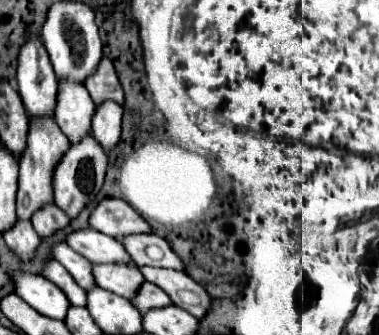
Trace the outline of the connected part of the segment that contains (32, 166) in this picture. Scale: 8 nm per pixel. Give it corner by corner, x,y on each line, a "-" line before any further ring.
38,118
30,122
28,130
28,146
26,152
20,158
20,178
18,178
18,200
16,210
20,220
30,220
34,212
40,208
54,204
54,188
52,188
52,174
62,156
68,152
66,148
70,142
66,142
66,136
62,130
58,130
58,124
52,118

